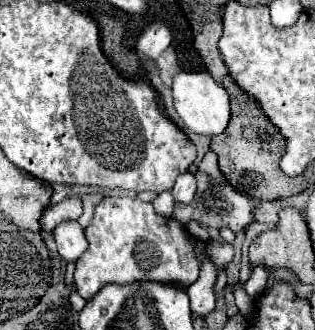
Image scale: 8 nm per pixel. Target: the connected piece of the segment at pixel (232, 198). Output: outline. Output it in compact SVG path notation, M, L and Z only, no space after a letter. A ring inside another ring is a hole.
M207 151L203 161L197 165L197 171L195 175L207 175L203 177L203 183L199 183L199 193L197 197L193 199L191 207L177 207L175 205L175 211L173 211L173 217L179 219L185 227L189 223L189 219L197 219L201 225L207 225L207 227L217 227L217 229L223 229L223 227L229 227L233 233L239 233L239 231L245 231L247 225L251 225L255 221L255 199L245 195L245 193L239 193L235 191L229 181L225 179L225 175L221 173L219 165L217 165L217 155L213 151Z

